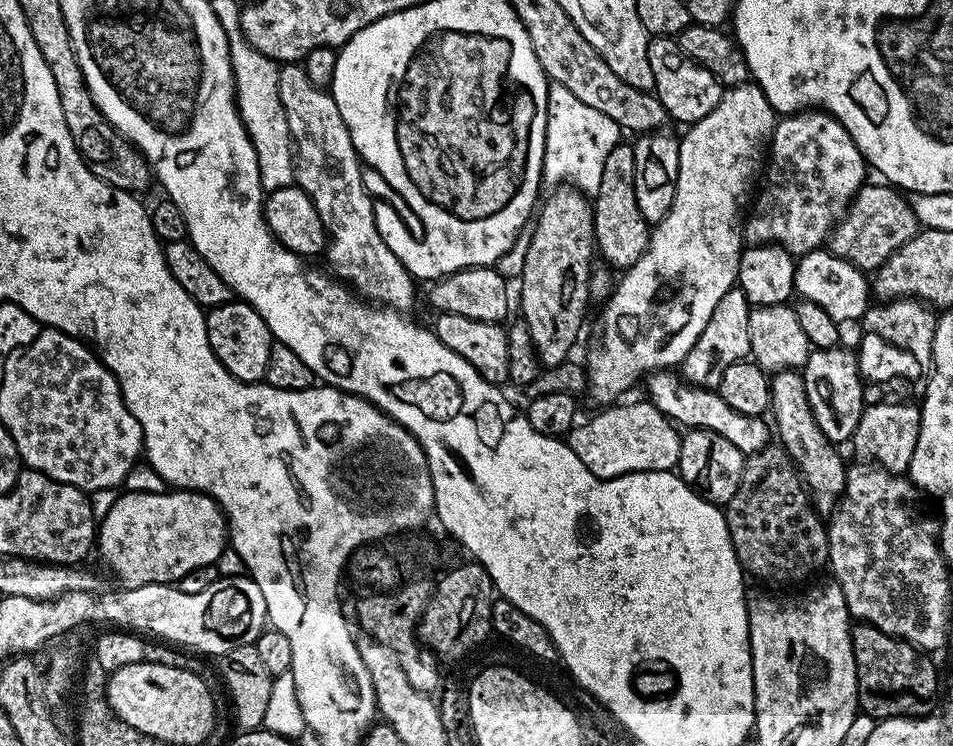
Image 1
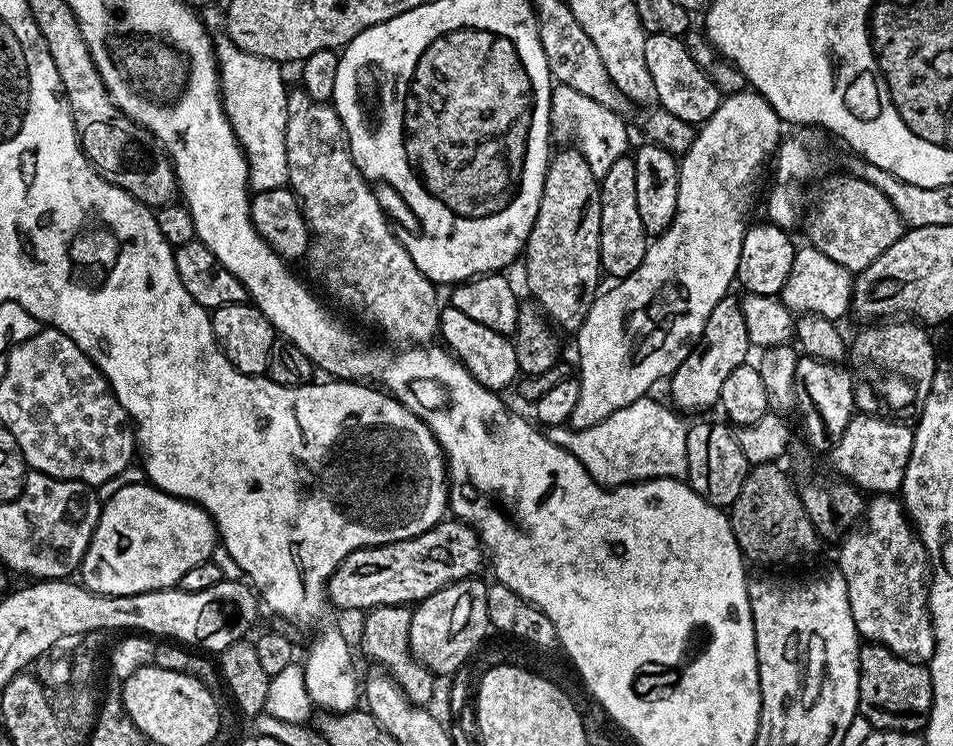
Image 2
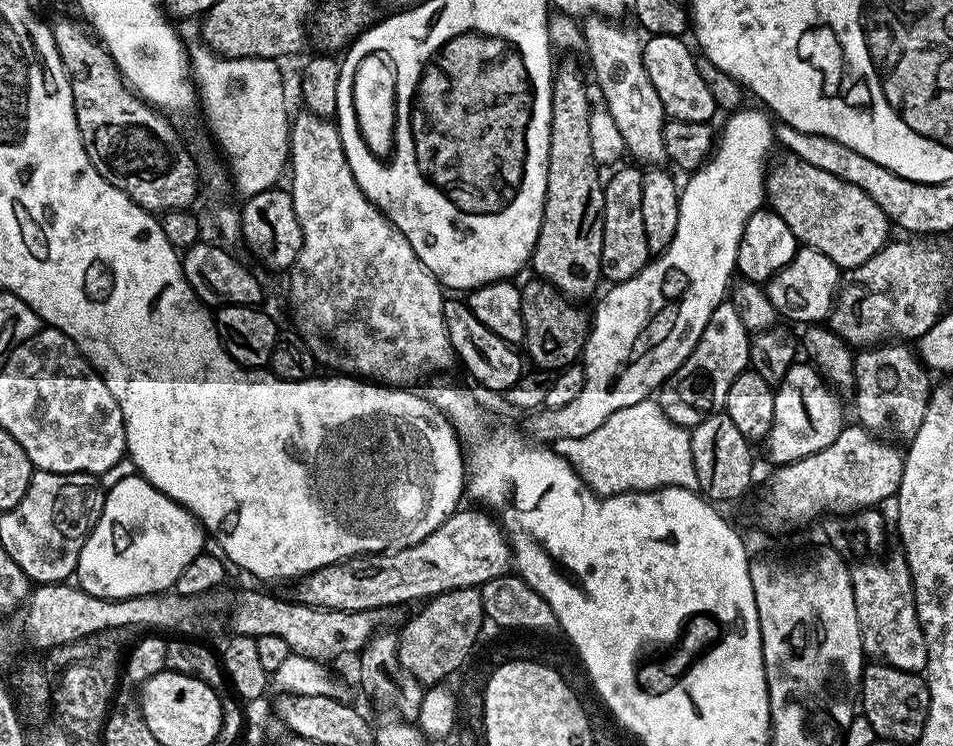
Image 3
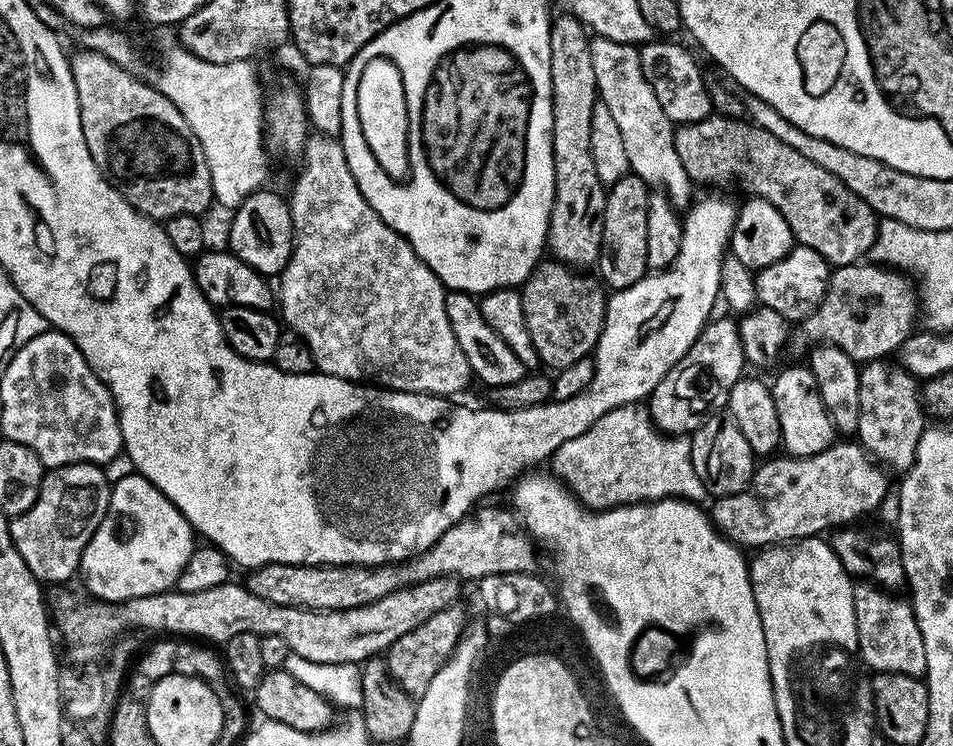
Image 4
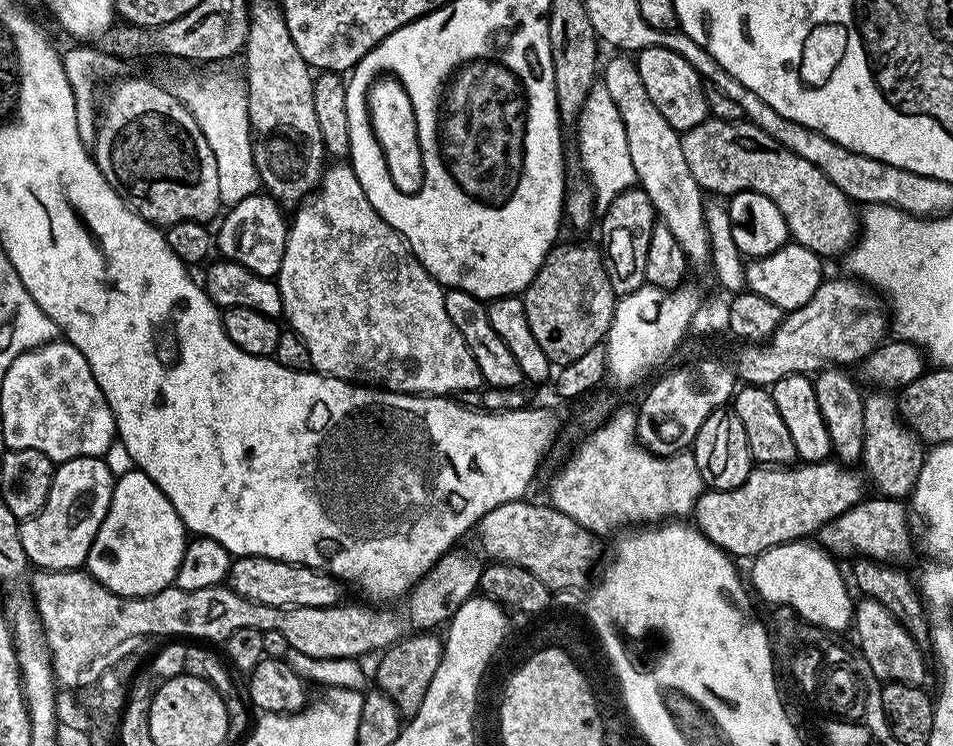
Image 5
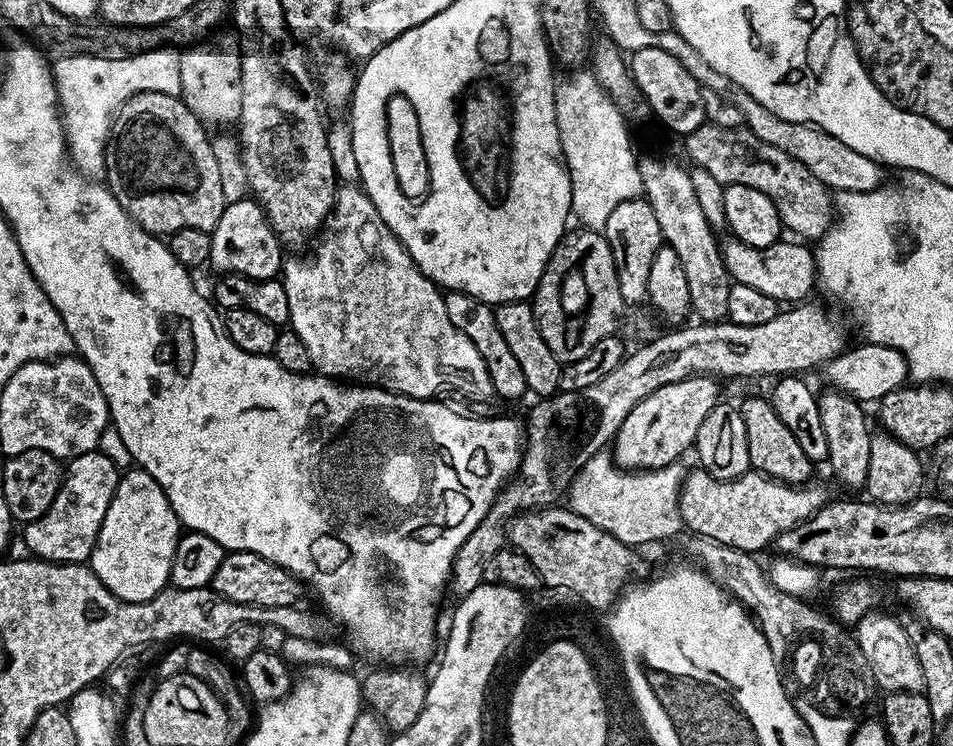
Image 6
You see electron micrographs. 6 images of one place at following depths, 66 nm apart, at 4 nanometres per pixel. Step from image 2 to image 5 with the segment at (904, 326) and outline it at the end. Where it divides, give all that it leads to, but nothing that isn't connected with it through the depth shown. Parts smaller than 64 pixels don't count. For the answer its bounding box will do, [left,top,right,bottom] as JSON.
[862,390,926,500]

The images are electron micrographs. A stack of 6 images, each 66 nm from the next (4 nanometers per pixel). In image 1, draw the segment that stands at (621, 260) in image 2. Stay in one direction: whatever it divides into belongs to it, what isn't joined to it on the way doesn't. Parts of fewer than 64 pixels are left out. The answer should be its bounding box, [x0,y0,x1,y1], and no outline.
[592,142,650,270]

